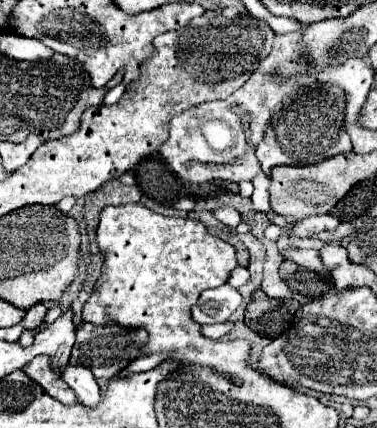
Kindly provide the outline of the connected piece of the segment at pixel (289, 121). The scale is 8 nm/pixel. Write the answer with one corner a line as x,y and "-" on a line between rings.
317,84
307,88
297,100
283,102
265,126
263,140
255,154
265,174
279,164
317,164
335,154
351,150
351,138
343,126
343,98
335,98
335,88
329,84

